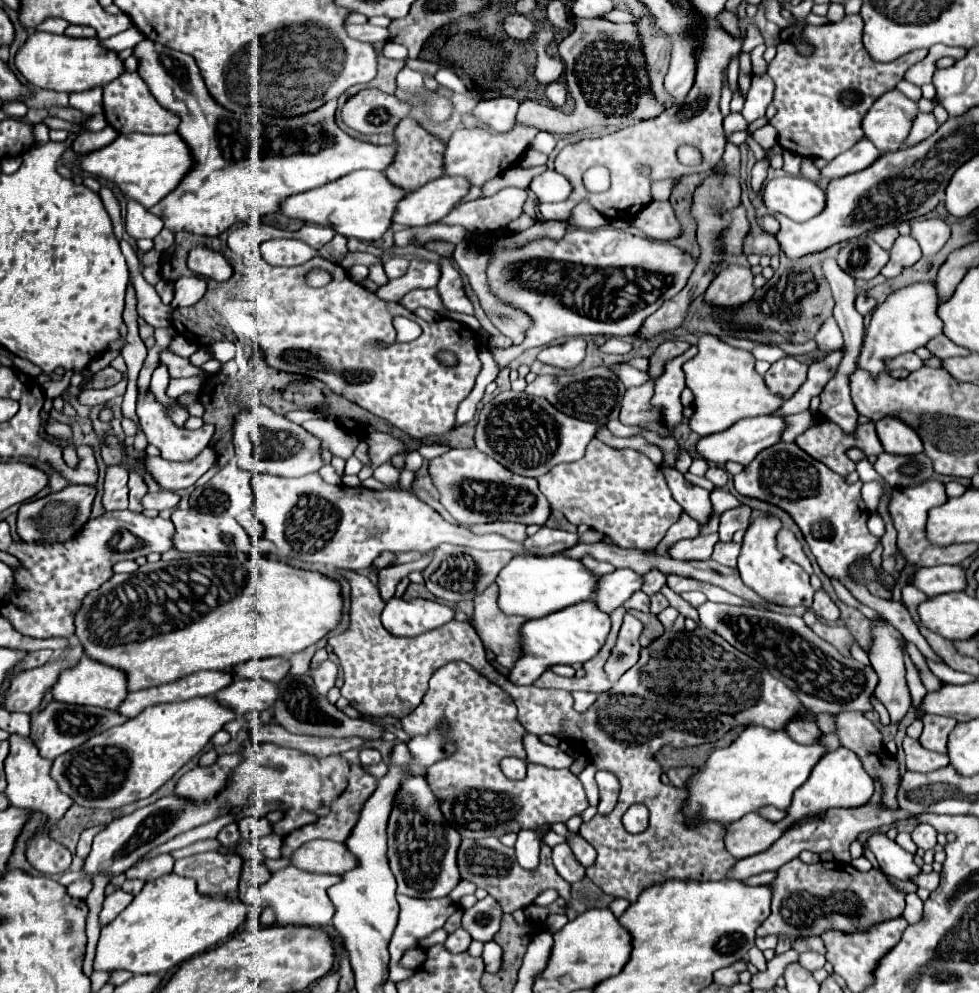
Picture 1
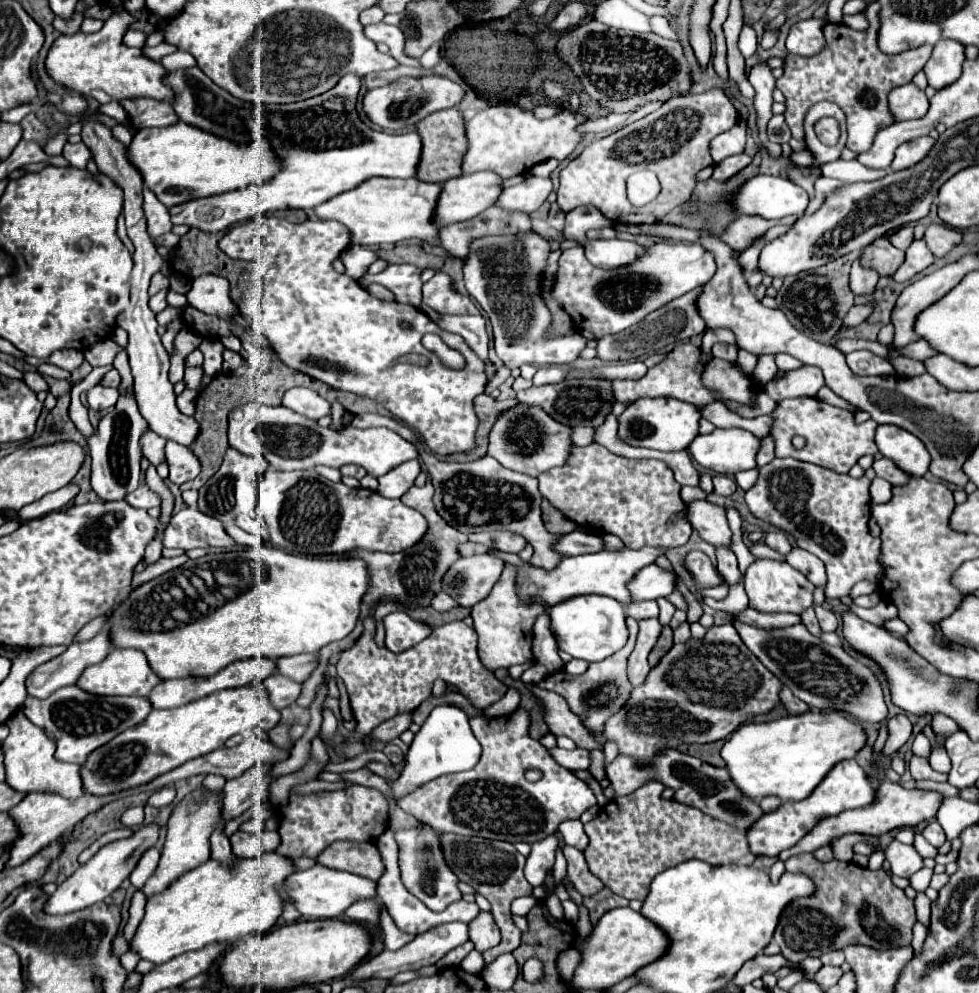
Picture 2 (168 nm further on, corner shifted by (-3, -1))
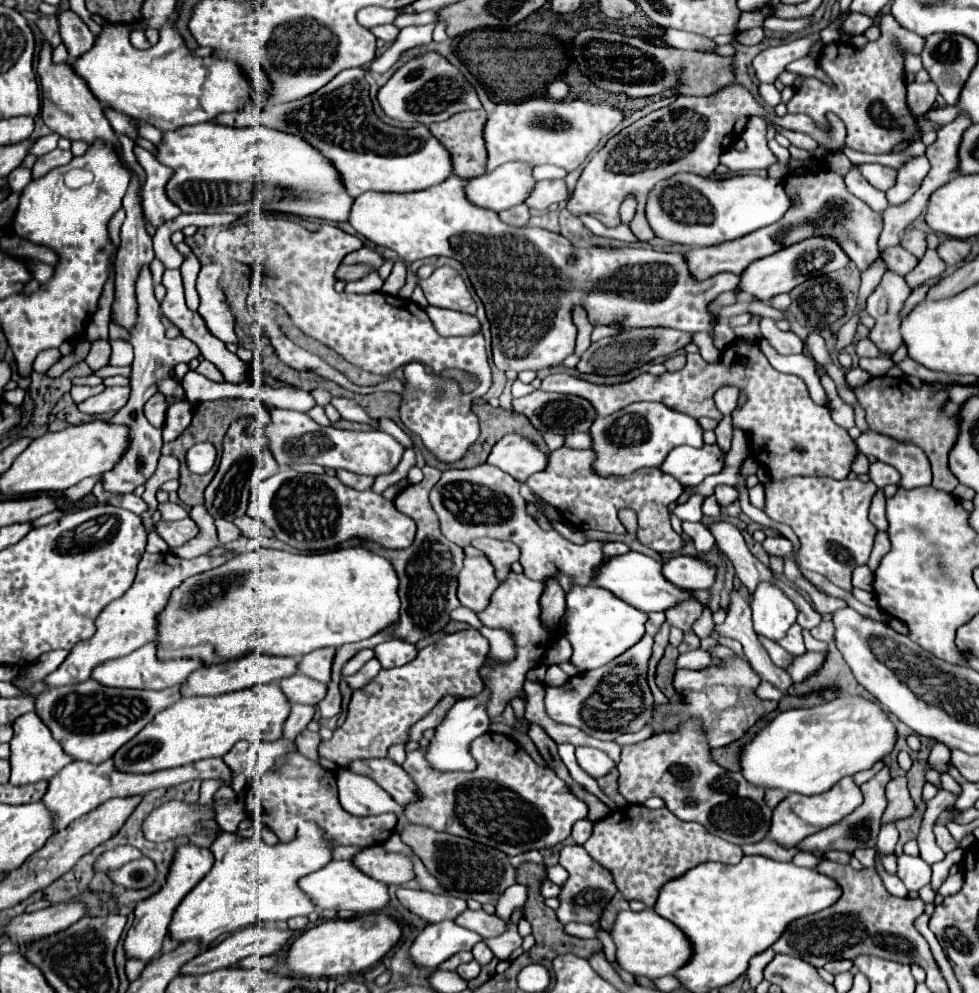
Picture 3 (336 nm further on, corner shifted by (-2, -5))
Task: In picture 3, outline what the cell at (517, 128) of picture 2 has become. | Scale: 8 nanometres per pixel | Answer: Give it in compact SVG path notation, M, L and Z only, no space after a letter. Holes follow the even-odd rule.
M531 99L525 103L501 103L495 107L493 113L487 115L485 127L483 127L483 139L485 139L485 149L487 149L487 173L497 169L499 165L507 161L519 161L519 163L529 163L529 165L557 165L563 167L565 171L577 169L585 157L597 147L599 139L613 131L623 119L623 113L611 105L593 105L587 101L561 101L555 103L551 99Z

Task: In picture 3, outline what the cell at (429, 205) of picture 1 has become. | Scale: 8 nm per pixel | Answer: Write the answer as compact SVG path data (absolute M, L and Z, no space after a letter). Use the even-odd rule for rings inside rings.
M505 163L491 173L469 179L465 195L473 205L499 213L523 203L533 185L531 165Z

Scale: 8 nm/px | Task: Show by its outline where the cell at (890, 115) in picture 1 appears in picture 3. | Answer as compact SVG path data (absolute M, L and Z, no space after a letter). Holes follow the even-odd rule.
M913 81L907 85L907 107L915 117L927 113L933 107L935 97L937 97L937 87L933 81L929 83Z

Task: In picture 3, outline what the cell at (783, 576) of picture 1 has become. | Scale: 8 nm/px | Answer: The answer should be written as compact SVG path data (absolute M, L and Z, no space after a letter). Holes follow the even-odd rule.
M761 581L757 585L751 597L751 611L755 633L765 635L771 641L785 637L797 617L797 607L773 581Z

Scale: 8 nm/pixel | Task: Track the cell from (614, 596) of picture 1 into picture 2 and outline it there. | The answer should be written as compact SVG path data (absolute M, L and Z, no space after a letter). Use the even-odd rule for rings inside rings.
M652 563L638 571L638 575L628 583L628 589L632 593L632 601L668 597L676 591L676 573Z

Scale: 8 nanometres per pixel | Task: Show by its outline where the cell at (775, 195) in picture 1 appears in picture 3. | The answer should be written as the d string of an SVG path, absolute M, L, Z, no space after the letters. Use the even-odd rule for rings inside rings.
M677 173L655 185L645 211L657 237L681 245L711 247L773 225L789 207L791 199L787 197L783 183L773 177L735 175L723 181L711 181L691 173Z

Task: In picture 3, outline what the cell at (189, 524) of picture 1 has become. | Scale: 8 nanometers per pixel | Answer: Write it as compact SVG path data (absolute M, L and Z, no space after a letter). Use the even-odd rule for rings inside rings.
M185 517L181 521L171 521L171 523L157 523L157 533L165 539L169 549L177 549L185 545L187 541L195 539L199 535L199 527L191 517Z

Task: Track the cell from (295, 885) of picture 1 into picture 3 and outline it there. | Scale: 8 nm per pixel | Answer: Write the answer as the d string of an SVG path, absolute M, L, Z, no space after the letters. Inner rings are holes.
M331 861L323 869L301 877L297 885L315 903L317 913L321 913L325 909L335 909L335 911L349 909L355 913L375 913L375 911L383 909L389 901L387 887L383 883L367 877L365 873L361 873L351 861Z

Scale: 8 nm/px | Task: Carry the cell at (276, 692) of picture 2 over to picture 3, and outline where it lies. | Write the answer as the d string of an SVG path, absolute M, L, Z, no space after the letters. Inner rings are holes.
M299 673L281 679L279 687L289 699L289 703L303 703L303 705L317 705L327 693L327 685L319 685L319 681L311 681L309 677L303 677Z

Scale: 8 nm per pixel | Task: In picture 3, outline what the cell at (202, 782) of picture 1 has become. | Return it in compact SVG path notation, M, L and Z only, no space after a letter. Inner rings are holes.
M195 843L177 845L177 849L173 853L171 867L169 867L169 873L167 873L167 879L165 879L165 885L157 893L153 893L151 897L139 901L137 907L135 907L135 921L133 921L133 925L127 933L127 939L125 939L127 957L149 961L161 949L161 943L165 939L167 925L171 921L171 915L173 915L175 907L209 873L211 867L213 867L213 853L207 847L199 847Z

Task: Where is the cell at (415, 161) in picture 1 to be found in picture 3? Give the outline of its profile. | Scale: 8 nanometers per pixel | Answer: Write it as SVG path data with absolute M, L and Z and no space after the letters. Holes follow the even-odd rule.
M463 111L451 115L447 121L429 125L431 135L449 151L453 163L453 175L461 179L479 177L487 159L483 149L483 119L487 113Z

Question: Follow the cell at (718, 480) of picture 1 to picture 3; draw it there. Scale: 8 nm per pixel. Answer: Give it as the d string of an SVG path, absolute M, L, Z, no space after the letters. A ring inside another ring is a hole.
M717 485L717 487L715 487L715 497L717 497L717 503L719 503L721 507L725 507L725 505L733 503L733 501L739 497L739 493L737 493L735 487L729 487L729 485Z

